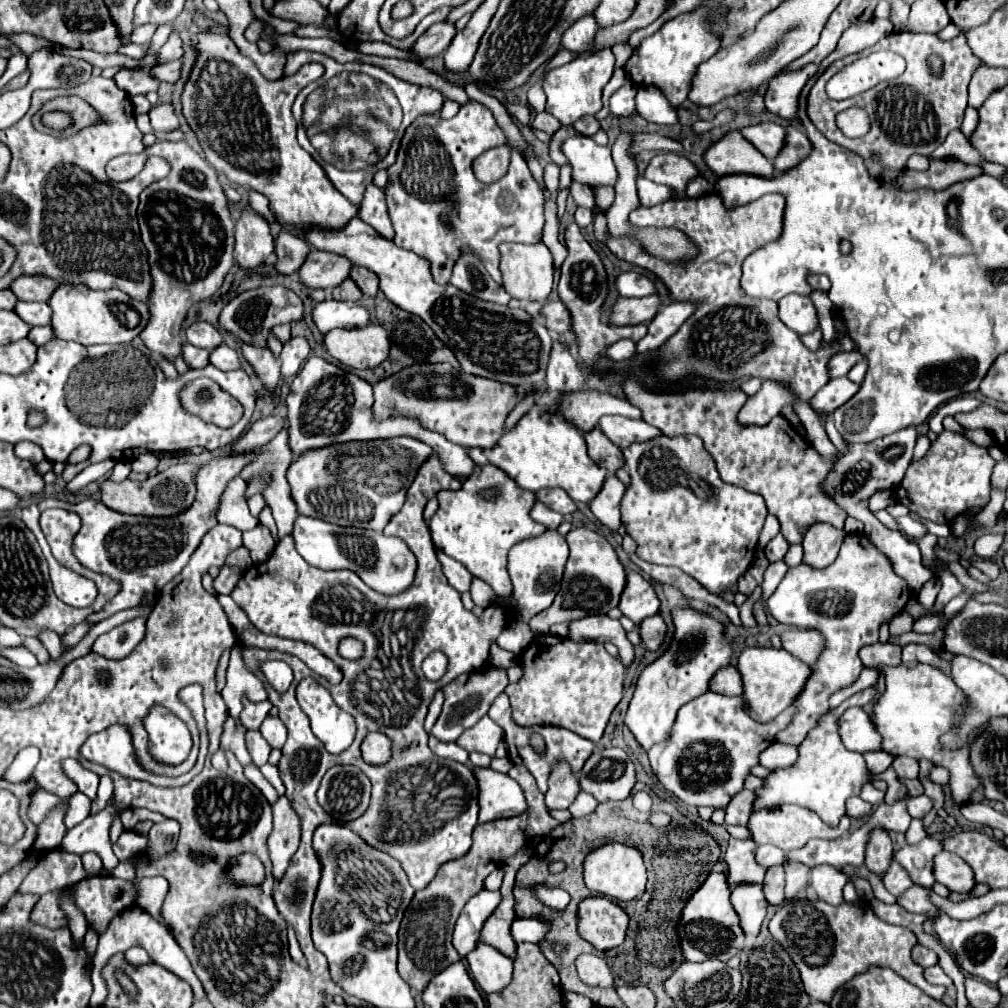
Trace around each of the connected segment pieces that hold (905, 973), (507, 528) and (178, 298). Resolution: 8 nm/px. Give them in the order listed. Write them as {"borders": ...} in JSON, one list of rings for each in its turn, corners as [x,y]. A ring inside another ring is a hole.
{"borders":[[[[861,900],[853,904],[843,902],[841,906],[807,904],[805,914],[801,916],[773,916],[769,930],[795,960],[805,984],[805,992],[811,996],[811,1000],[829,1004],[839,986],[853,976],[867,972],[871,966],[895,970],[907,982],[915,984],[935,1000],[941,1000],[945,994],[945,988],[929,984],[923,978],[923,968],[911,960],[911,948],[917,942],[915,934],[903,926],[891,926],[879,920],[869,904]]],[[[477,466],[473,474],[475,476],[467,478],[467,482],[463,482],[463,486],[458,492],[441,490],[437,493],[439,510],[429,520],[429,530],[431,530],[431,536],[433,536],[437,550],[441,550],[443,554],[461,562],[475,578],[481,578],[483,582],[487,582],[495,590],[497,596],[507,598],[513,592],[511,580],[507,574],[509,548],[525,538],[543,534],[545,526],[537,524],[529,516],[529,512],[535,504],[533,492],[521,490],[519,486],[513,484],[513,480],[507,474],[503,474],[499,468],[493,468],[493,466]],[[487,488],[489,490],[503,490],[503,492],[499,492],[499,496],[489,498],[491,506],[481,508],[479,506],[481,504],[479,492],[487,490]]],[[[155,142],[141,154],[117,156],[107,164],[107,176],[115,182],[137,175],[149,156],[163,156],[171,164],[171,174],[141,194],[139,226],[149,252],[153,290],[149,298],[151,320],[141,332],[145,346],[171,360],[181,356],[185,344],[183,322],[193,302],[211,298],[229,274],[233,260],[235,222],[229,212],[229,200],[217,178],[217,172],[185,142]]]]}

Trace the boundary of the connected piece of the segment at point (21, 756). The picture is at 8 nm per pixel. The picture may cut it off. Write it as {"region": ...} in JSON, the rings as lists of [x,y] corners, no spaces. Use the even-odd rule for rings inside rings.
{"region":[[[27,746],[27,748],[23,748],[23,750],[15,756],[13,764],[9,766],[9,770],[5,772],[3,778],[5,778],[5,780],[11,780],[11,782],[27,780],[27,778],[31,776],[33,768],[37,766],[37,762],[39,762],[39,750],[37,750],[35,746]]]}

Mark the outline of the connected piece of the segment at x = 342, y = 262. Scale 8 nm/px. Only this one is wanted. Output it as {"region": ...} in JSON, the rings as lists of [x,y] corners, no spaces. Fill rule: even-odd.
{"region":[[[311,250],[305,264],[299,268],[299,276],[309,288],[327,290],[327,288],[335,288],[343,280],[347,280],[351,268],[353,268],[351,260],[347,260],[343,256],[335,256],[333,252]]]}

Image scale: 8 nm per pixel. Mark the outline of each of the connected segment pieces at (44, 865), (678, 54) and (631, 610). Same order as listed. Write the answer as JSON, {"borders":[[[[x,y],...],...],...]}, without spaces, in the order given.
{"borders":[[[[49,850],[45,858],[27,874],[17,892],[43,896],[55,888],[63,888],[69,884],[89,878],[89,873],[83,868],[81,857],[63,850]]],[[[699,6],[693,12],[679,14],[653,36],[647,36],[639,44],[639,48],[633,50],[624,66],[625,72],[635,84],[657,86],[673,106],[681,106],[691,90],[691,80],[697,72],[697,66],[703,60],[709,60],[719,50],[719,46],[723,46],[723,36],[713,32],[713,20],[725,20],[727,16],[729,8],[725,6],[717,6],[715,10],[711,10],[709,6]]],[[[635,570],[627,572],[627,584],[621,594],[619,610],[627,618],[631,618],[635,624],[641,624],[643,618],[653,616],[659,610],[659,598],[657,598],[651,582],[645,580]]]]}

